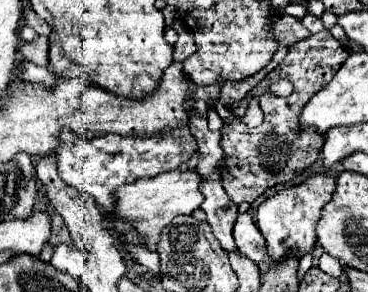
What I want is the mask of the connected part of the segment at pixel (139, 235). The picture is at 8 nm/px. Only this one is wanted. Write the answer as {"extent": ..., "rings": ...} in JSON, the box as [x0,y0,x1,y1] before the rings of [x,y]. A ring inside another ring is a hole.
{"extent":[115,170,203,250],"rings":[[[171,170],[171,172],[163,172],[157,174],[153,178],[141,178],[133,184],[121,186],[115,192],[117,204],[115,204],[115,218],[125,218],[135,232],[127,234],[127,238],[135,244],[147,244],[151,246],[151,250],[155,250],[157,240],[159,240],[159,232],[179,214],[191,214],[193,210],[197,210],[203,202],[203,194],[199,190],[199,184],[203,182],[201,174],[197,170]]]}

